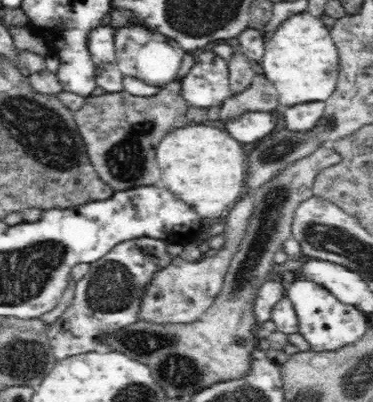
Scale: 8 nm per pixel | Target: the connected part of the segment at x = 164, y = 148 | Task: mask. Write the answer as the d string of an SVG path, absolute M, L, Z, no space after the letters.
M185 124L180 130L172 130L172 134L160 141L155 153L161 170L160 186L166 186L172 194L192 207L200 218L220 218L228 214L240 200L242 188L247 184L248 157L242 149L243 143L218 127L202 124Z

